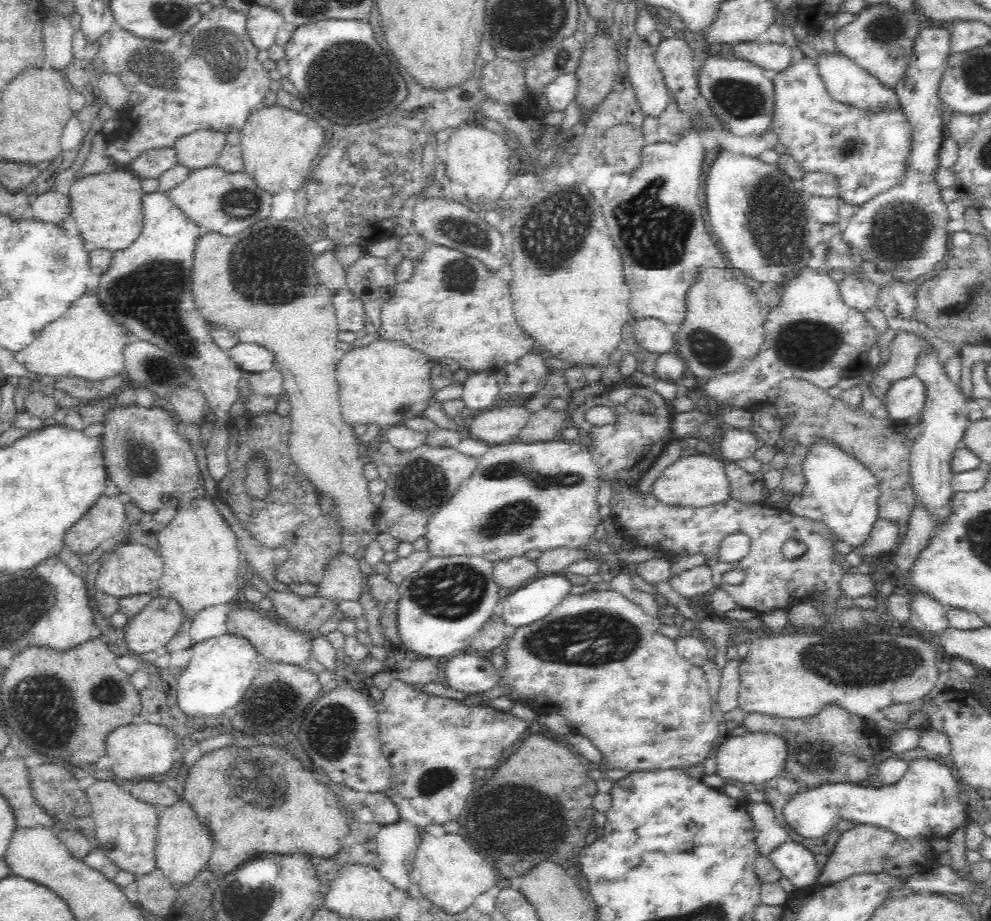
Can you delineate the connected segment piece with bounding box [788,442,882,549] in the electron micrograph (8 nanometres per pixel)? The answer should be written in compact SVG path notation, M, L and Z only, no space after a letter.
M818 442L806 456L806 488L794 494L789 502L791 512L813 520L825 520L833 526L841 541L855 549L866 547L873 540L873 531L879 520L878 500L882 497L876 477L857 460L844 454L827 442Z

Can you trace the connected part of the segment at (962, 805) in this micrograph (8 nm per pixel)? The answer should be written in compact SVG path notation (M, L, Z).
M888 753L877 765L873 778L884 786L874 788L867 782L840 781L818 786L796 796L783 810L787 826L803 837L817 837L841 821L850 821L882 825L904 837L922 833L932 838L939 834L950 834L967 818L968 807L957 779L946 765L936 759L916 756L906 761L894 753Z

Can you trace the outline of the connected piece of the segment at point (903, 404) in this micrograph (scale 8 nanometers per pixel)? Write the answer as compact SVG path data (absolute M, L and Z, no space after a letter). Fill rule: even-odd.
M918 375L892 384L885 404L892 419L905 419L922 413L926 404L926 383Z

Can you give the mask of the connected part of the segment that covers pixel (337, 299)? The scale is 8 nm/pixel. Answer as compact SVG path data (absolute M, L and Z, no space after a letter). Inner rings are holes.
M340 290L333 294L332 304L339 330L362 333L366 324L364 303L350 290Z

